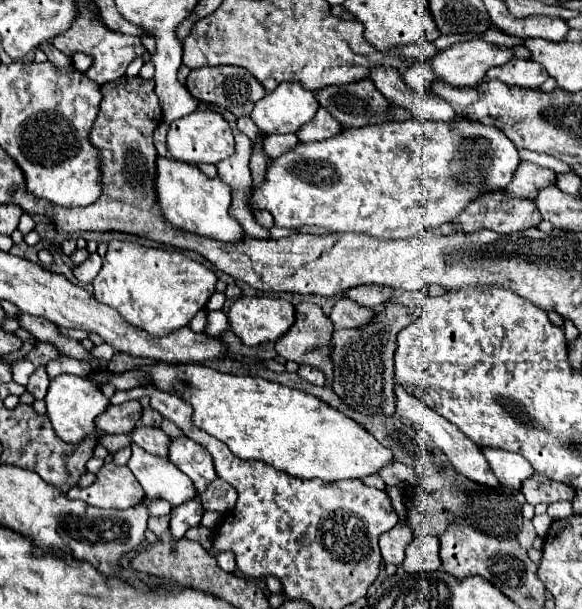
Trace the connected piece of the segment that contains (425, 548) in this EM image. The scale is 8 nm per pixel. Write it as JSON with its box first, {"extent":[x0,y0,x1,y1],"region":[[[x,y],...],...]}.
{"extent":[403,536,441,572],"region":[[[417,536],[407,546],[405,560],[403,560],[405,572],[435,572],[441,566],[439,560],[439,538],[435,536]]]}

